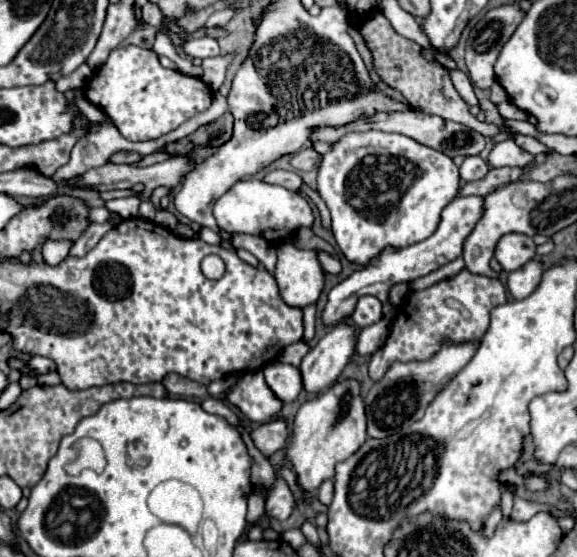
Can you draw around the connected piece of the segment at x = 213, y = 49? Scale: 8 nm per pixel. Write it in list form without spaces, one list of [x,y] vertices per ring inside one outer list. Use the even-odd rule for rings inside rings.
[[[199,38],[199,40],[189,40],[183,44],[183,50],[193,56],[193,58],[207,58],[207,56],[217,56],[219,54],[219,46],[215,38]]]

